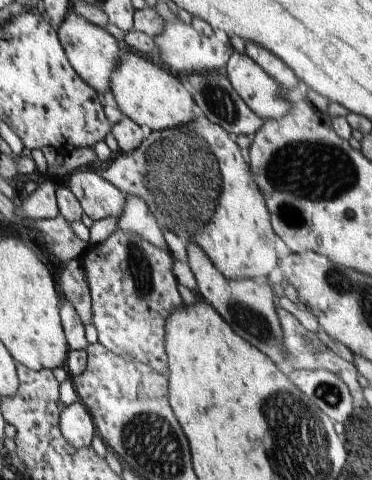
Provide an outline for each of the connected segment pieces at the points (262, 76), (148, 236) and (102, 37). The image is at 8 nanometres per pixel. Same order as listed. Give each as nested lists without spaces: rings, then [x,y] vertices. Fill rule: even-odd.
[[[234,50],[224,74],[240,98],[265,121],[284,118],[294,106],[294,101],[287,98],[288,90],[246,53],[238,54]]]
[[[132,194],[125,197],[126,206],[122,210],[122,216],[119,216],[117,228],[124,232],[134,232],[144,240],[152,242],[154,246],[168,248],[162,235],[163,230],[159,227],[156,218],[152,216],[152,212],[148,210],[148,204],[142,198]]]
[[[74,11],[66,12],[64,22],[58,26],[58,34],[71,65],[75,67],[76,74],[79,74],[84,82],[91,84],[96,90],[100,90],[100,94],[109,94],[112,72],[120,62],[120,46],[114,35],[108,34],[105,28],[88,22]]]

